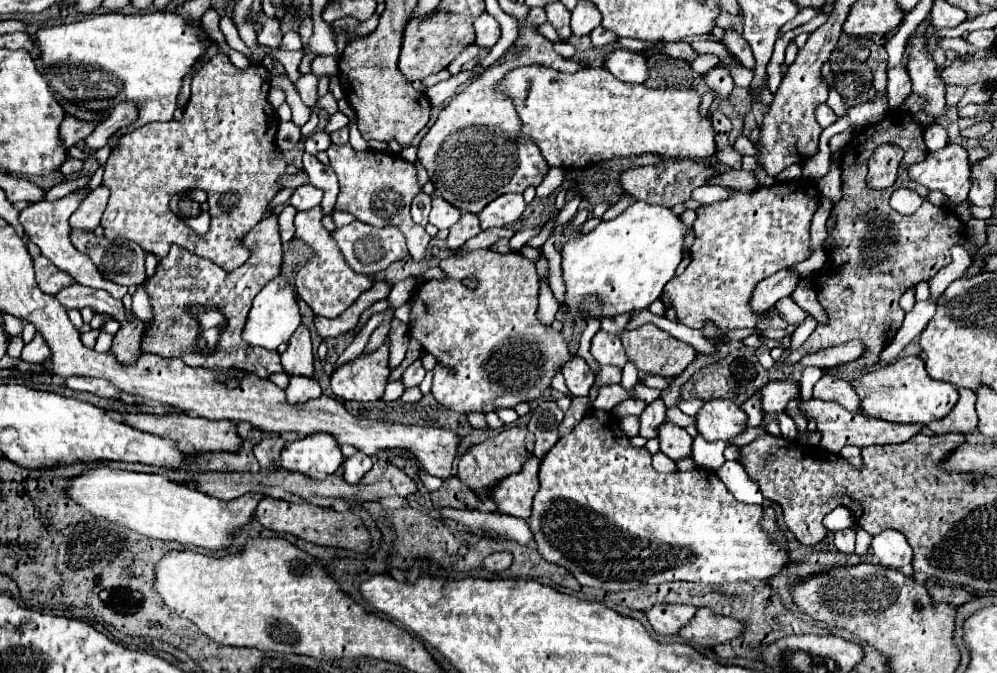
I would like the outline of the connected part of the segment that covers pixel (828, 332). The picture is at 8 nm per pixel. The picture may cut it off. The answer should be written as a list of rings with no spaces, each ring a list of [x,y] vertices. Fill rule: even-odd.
[[[892,110],[886,114],[882,122],[864,128],[852,138],[858,140],[858,150],[854,142],[842,150],[844,198],[832,210],[832,214],[836,216],[836,228],[832,230],[836,248],[828,250],[828,262],[820,270],[814,284],[820,304],[828,310],[830,324],[828,326],[818,324],[818,328],[810,334],[808,342],[804,342],[798,350],[790,354],[788,358],[790,364],[800,362],[806,354],[858,338],[866,344],[866,354],[860,360],[840,366],[840,376],[854,376],[866,366],[872,366],[874,362],[878,362],[880,352],[890,344],[890,340],[902,326],[904,310],[898,304],[900,296],[918,282],[930,282],[940,268],[948,266],[952,262],[950,256],[952,246],[960,244],[966,248],[970,256],[974,256],[974,246],[968,240],[968,230],[964,222],[960,222],[960,218],[950,208],[946,214],[944,208],[932,206],[926,200],[928,190],[908,178],[908,166],[922,162],[928,154],[922,134],[924,130],[918,124],[914,124],[910,112]],[[882,144],[900,146],[904,150],[904,160],[900,164],[898,178],[892,188],[872,190],[866,186],[868,158]],[[898,188],[908,188],[922,196],[924,202],[914,214],[904,216],[890,208],[888,200],[892,192]]]

